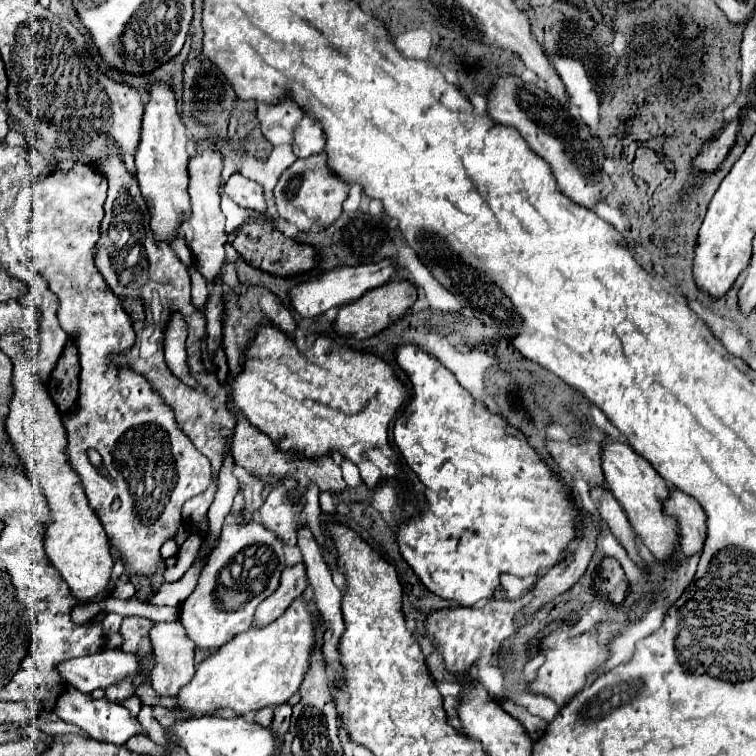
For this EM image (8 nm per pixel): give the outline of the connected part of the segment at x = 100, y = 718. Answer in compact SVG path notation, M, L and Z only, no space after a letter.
M67 686L57 696L57 704L55 706L57 708L53 708L53 712L63 722L69 722L69 724L75 724L75 726L83 728L87 734L91 734L91 738L101 740L101 742L111 742L111 744L123 746L135 734L145 734L147 736L147 730L139 724L139 720L133 718L131 712L127 708L123 708L121 704L113 704L107 698L95 700L95 698L91 698L91 694L83 694L77 688L71 688L71 686Z

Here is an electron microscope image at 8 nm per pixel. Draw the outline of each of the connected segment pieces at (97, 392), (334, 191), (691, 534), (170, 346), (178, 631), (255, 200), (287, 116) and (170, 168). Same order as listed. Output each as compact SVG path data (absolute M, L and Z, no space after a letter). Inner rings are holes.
M77 164L77 166L75 166L73 170L69 170L69 172L57 172L57 174L53 174L53 176L49 176L49 178L37 182L37 184L31 184L31 186L27 184L27 186L23 186L23 190L19 192L17 204L15 204L13 210L11 210L11 222L17 224L17 230L19 230L21 238L23 238L23 248L25 248L25 252L27 252L27 256L29 256L27 268L39 272L39 274L49 282L49 288L55 292L55 296L59 298L59 310L57 310L59 324L61 324L61 328L67 332L67 336L75 342L77 352L79 352L79 364L81 364L81 374L79 374L79 412L75 412L75 416L63 416L63 424L65 424L65 428L67 428L67 440L69 440L67 454L69 454L69 458L71 458L73 468L77 470L77 474L79 474L81 480L83 480L83 488L85 488L85 494L87 494L87 500L89 500L91 510L99 516L99 520L101 520L101 524L103 524L107 536L109 536L109 538L113 540L113 544L119 548L125 566L127 566L131 572L135 572L135 574L147 576L149 572L153 572L153 570L157 568L157 564L159 564L159 560L161 560L159 550L161 550L163 542L169 540L169 538L173 538L175 532L177 532L177 528L179 528L179 522L181 522L181 506L183 506L183 502L187 502L189 498L197 496L199 492L203 492L203 488L209 486L209 482L211 482L211 466L209 466L209 460L207 460L201 452L197 452L195 446L191 446L191 440L179 430L179 426L177 426L177 422L175 422L175 418L173 418L173 410L171 410L171 408L163 402L163 398L153 390L153 386L147 382L147 378L141 376L141 374L137 374L137 372L133 372L131 366L117 366L117 364L113 362L113 356L123 354L123 352L127 352L129 348L133 348L133 344L135 344L135 330L133 330L133 326L131 326L129 316L123 312L119 298L107 288L103 276L99 276L99 270L97 270L97 266L95 266L95 252L97 252L97 240L99 240L99 236L101 236L99 230L101 230L101 220L103 220L103 202L105 202L105 196L107 196L107 180L105 180L99 172L95 172L95 168L91 168L91 166L87 166L87 164ZM89 448L95 448L95 450L101 454L103 464L105 464L105 470L107 470L107 478L101 476L101 474L91 466L91 462L89 462L89 458L87 458L87 450L89 450ZM115 500L119 500L119 504L121 504L117 510L113 508L113 502L115 502Z
M315 154L309 158L295 160L277 182L273 194L275 194L275 206L281 218L295 224L299 230L309 230L311 226L323 226L329 228L339 216L343 200L347 198L349 186L347 182L339 180L333 172L329 172L327 166L327 154Z
M673 490L665 504L665 512L669 512L669 516L677 516L679 520L681 552L687 558L699 554L703 550L707 536L707 516L701 504L689 494L683 494L681 490Z
M173 314L173 320L165 328L165 362L169 370L179 376L185 384L197 386L197 382L187 374L187 362L185 362L185 336L187 328L179 314Z
M179 618L173 622L155 622L153 628L149 630L149 640L153 646L153 654L155 654L155 668L151 670L151 686L159 696L177 696L177 692L195 674L195 666L193 666L195 644L193 644L193 640L187 636L187 630Z
M233 174L223 184L223 190L241 208L247 208L247 210L257 212L257 214L265 214L267 212L267 202L265 202L265 194L263 194L263 186L261 184L251 182L245 176L241 176L241 174Z
M283 98L281 104L269 106L269 104L259 104L257 108L257 118L261 124L263 136L273 144L291 144L293 142L293 132L297 124L303 118L303 110L297 108L297 104L287 98Z
M153 84L151 96L145 106L143 128L141 128L141 144L135 154L137 166L137 182L141 188L141 196L147 202L153 234L159 242L173 242L179 234L179 226L183 216L191 212L189 208L189 172L187 172L187 130L177 114L177 104L173 90L167 84Z

